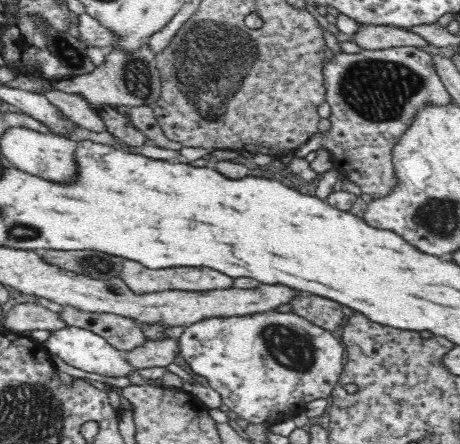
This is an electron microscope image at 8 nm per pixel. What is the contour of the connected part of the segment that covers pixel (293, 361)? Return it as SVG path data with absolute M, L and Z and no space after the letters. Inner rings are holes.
M293 311L206 318L186 326L176 341L188 366L206 378L230 410L257 427L292 419L308 402L326 399L344 366L340 340Z

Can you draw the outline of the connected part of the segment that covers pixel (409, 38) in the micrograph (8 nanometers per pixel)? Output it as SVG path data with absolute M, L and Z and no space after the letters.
M358 23L358 31L353 34L354 44L364 50L385 50L400 46L412 46L420 49L429 43L414 32L401 30L390 25L370 25Z

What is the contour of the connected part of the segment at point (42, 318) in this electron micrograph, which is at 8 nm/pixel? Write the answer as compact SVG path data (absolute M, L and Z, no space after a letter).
M34 302L17 303L6 312L4 320L4 329L19 331L32 330L60 330L62 326L66 326L66 322L62 321L56 312L50 311L42 305Z

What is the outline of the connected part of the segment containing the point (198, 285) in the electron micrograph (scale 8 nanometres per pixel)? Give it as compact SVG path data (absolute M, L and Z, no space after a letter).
M125 259L118 274L134 295L157 293L165 290L205 292L212 289L229 289L232 280L216 270L192 268L151 269L139 262Z

